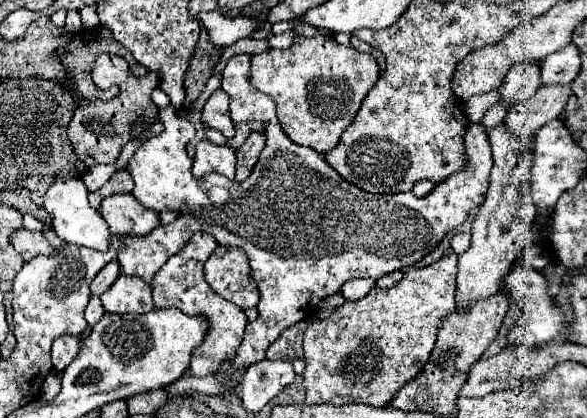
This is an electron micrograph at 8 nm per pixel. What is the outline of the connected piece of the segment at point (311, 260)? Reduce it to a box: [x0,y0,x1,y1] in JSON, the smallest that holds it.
[119,54,493,386]

